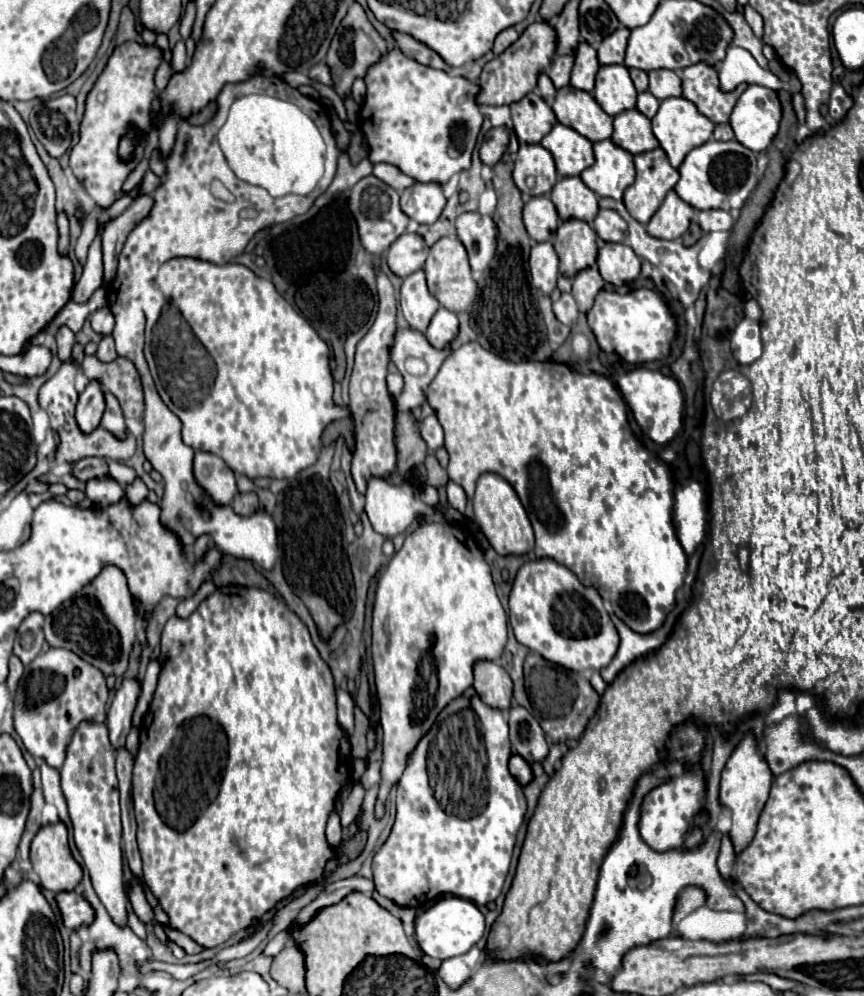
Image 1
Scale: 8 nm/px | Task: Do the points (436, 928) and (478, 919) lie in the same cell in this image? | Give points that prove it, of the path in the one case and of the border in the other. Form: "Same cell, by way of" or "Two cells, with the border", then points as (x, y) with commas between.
Same cell, by way of (457, 921)

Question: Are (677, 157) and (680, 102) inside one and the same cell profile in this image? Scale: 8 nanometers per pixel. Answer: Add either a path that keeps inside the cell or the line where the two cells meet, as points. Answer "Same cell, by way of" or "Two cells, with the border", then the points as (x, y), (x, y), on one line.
Same cell, by way of (678, 147), (689, 110)

